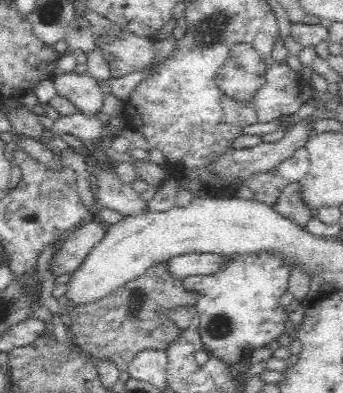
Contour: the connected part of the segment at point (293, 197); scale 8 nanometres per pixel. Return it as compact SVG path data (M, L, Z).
M301 181L291 182L281 193L272 209L285 219L291 220L295 225L305 228L308 221L313 218L310 208L301 196Z

